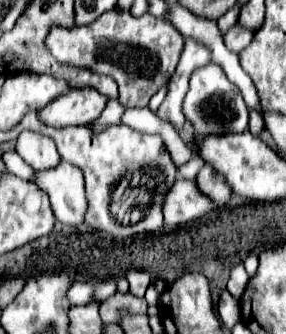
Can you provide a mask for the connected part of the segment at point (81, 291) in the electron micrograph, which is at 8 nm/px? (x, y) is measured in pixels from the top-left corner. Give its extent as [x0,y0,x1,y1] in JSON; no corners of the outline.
[68,282,93,305]

